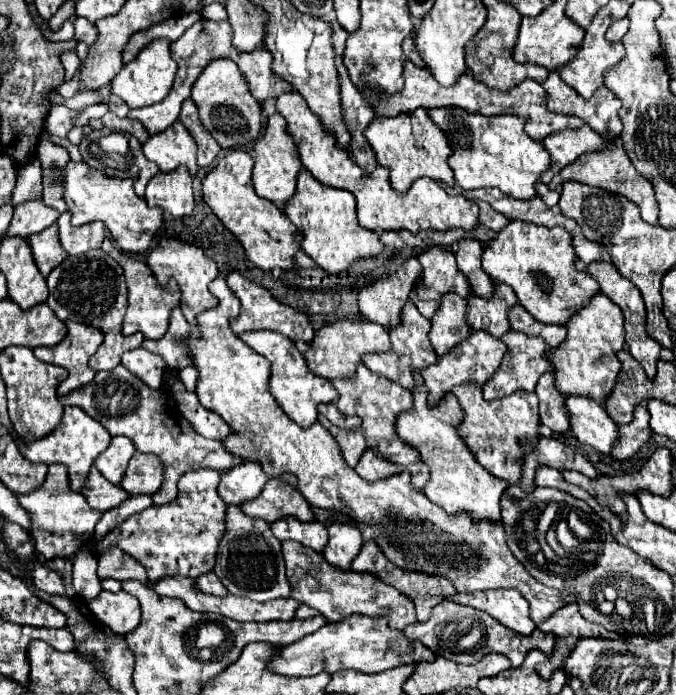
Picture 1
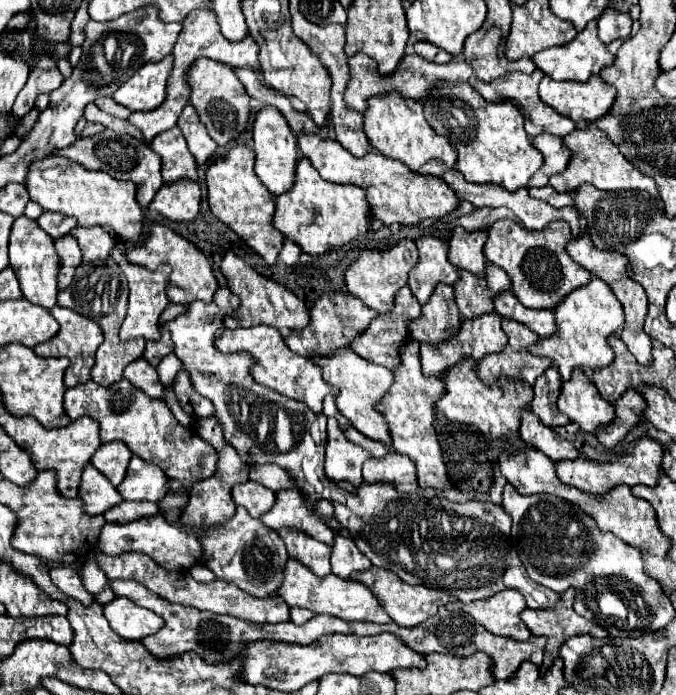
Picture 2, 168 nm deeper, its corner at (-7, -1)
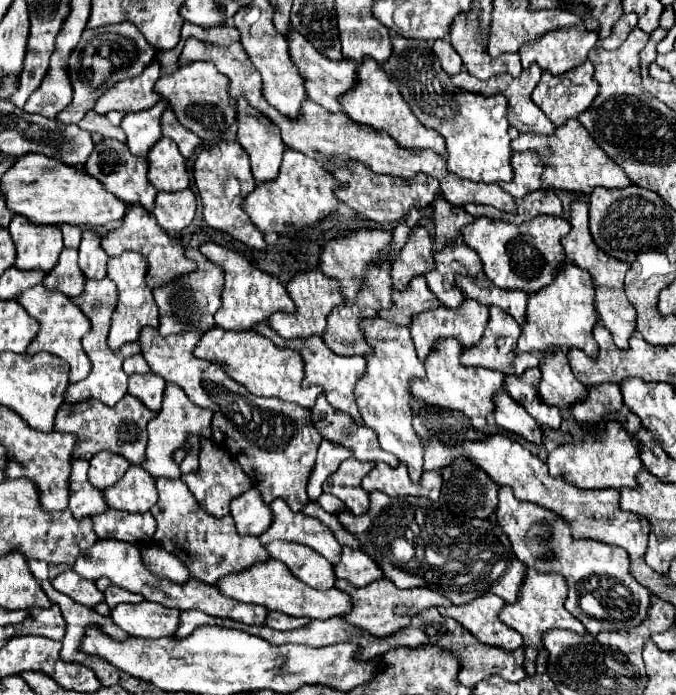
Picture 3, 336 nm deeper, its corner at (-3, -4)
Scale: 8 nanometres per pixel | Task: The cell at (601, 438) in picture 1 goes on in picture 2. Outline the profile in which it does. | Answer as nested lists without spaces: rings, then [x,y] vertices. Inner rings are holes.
[[[575,369],[571,379],[563,383],[557,407],[591,435],[595,435],[597,429],[611,425],[615,417],[613,405],[597,393],[597,387],[581,369]]]

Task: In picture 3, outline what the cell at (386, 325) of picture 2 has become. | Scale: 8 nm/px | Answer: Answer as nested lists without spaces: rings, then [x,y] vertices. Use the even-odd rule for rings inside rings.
[[[369,268],[369,276],[365,276],[365,288],[361,290],[361,296],[357,296],[357,300],[349,302],[345,300],[345,304],[341,304],[341,308],[333,308],[333,312],[329,314],[329,320],[327,320],[327,328],[325,328],[325,336],[323,336],[323,342],[327,344],[327,348],[335,354],[341,354],[341,356],[365,356],[371,352],[371,348],[367,346],[365,338],[363,338],[363,332],[359,328],[361,320],[365,318],[375,318],[379,310],[383,308],[389,308],[391,306],[391,276],[389,276],[389,268]]]

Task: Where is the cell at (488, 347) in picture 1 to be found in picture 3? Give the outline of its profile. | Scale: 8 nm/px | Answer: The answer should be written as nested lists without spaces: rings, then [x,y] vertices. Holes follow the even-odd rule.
[[[465,298],[463,304],[459,304],[457,308],[447,308],[447,306],[437,306],[429,312],[421,312],[421,316],[413,316],[411,324],[409,324],[409,330],[411,330],[411,340],[417,348],[417,356],[421,356],[421,360],[427,358],[427,354],[431,352],[433,348],[433,342],[437,338],[447,338],[447,336],[453,336],[457,338],[463,346],[473,346],[481,340],[483,336],[483,330],[489,322],[489,308],[483,306],[483,304],[477,304],[477,300],[469,300]]]

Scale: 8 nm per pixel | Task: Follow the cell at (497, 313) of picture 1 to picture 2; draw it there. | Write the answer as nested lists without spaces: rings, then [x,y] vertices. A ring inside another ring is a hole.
[[[487,263],[485,279],[465,271],[459,273],[461,273],[461,281],[453,289],[455,289],[457,307],[461,311],[461,317],[465,319],[473,319],[485,313],[495,313],[493,297],[497,297],[497,293],[511,289],[511,281],[505,269],[499,269],[497,265],[491,263]]]

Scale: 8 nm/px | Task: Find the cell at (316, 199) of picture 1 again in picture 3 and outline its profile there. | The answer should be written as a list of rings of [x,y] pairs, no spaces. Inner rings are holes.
[[[287,148],[283,154],[277,180],[257,184],[255,190],[245,196],[243,210],[263,234],[267,232],[285,234],[285,224],[293,224],[295,230],[303,230],[335,212],[339,200],[335,198],[333,188],[337,186],[339,182],[335,180],[335,176],[331,176],[321,164],[317,164],[317,160],[301,152],[293,152],[293,148]]]

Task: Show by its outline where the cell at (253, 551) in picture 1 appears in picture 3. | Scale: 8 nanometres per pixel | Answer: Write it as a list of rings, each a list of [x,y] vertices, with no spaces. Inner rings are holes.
[[[159,478],[157,480],[159,500],[151,508],[151,514],[157,520],[157,532],[153,542],[175,554],[191,572],[191,578],[197,578],[207,584],[215,584],[219,578],[229,576],[233,572],[241,572],[251,568],[257,562],[269,560],[267,550],[261,546],[259,538],[249,536],[241,538],[235,530],[233,518],[223,516],[215,518],[207,514],[191,494],[191,490],[181,480]]]

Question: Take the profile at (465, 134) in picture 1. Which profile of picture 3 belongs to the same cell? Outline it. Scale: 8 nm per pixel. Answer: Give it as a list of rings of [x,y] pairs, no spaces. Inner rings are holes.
[[[391,36],[393,44],[393,56],[383,64],[383,70],[389,74],[391,82],[399,88],[403,100],[409,104],[411,112],[425,124],[427,128],[437,130],[447,144],[447,170],[473,180],[473,182],[509,182],[513,178],[513,170],[509,164],[511,158],[511,136],[509,136],[509,122],[507,122],[507,104],[505,96],[481,96],[471,94],[461,88],[455,88],[451,82],[451,76],[441,68],[439,58],[433,54],[429,42],[421,42],[419,46],[415,40],[405,40],[403,36]]]

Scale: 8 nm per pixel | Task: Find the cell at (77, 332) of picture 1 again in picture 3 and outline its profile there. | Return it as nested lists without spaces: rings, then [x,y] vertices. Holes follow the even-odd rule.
[[[37,284],[37,286],[21,292],[21,296],[15,296],[15,300],[29,312],[29,316],[33,316],[39,322],[39,332],[33,338],[33,342],[29,344],[27,352],[35,354],[39,350],[45,350],[45,352],[51,352],[51,354],[63,358],[71,366],[69,382],[79,382],[79,380],[87,378],[87,374],[91,372],[91,362],[81,346],[81,338],[89,332],[89,318],[83,316],[83,312],[71,302],[71,298],[61,292],[51,292],[43,284]]]

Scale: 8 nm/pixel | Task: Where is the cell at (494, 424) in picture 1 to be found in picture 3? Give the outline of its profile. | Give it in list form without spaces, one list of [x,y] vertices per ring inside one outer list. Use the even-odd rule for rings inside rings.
[[[455,338],[437,340],[429,356],[425,358],[425,378],[413,378],[409,382],[411,396],[421,398],[433,406],[461,410],[469,418],[481,414],[493,414],[495,410],[493,394],[497,390],[503,390],[505,376],[501,372],[493,372],[487,368],[465,368],[459,362],[459,356],[461,356],[461,344]]]

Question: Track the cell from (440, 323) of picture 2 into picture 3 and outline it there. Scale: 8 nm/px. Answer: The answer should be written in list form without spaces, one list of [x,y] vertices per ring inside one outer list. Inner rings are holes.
[[[415,276],[409,282],[409,288],[405,292],[393,290],[393,304],[387,310],[381,310],[379,316],[385,320],[391,320],[393,324],[407,326],[411,322],[411,316],[417,316],[425,310],[437,308],[439,300],[429,290],[425,276]]]

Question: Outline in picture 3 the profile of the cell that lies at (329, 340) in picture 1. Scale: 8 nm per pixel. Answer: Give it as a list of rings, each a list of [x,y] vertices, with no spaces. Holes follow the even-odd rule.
[[[313,268],[313,270],[299,270],[293,274],[293,278],[287,282],[287,292],[291,296],[291,300],[295,302],[295,314],[289,316],[285,312],[275,312],[269,318],[269,326],[283,338],[307,338],[311,334],[323,334],[325,324],[327,324],[327,316],[329,312],[343,302],[343,296],[339,292],[339,284],[325,276],[321,270]]]

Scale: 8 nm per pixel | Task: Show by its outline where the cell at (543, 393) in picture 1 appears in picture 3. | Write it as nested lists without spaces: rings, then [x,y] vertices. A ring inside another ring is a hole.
[[[529,368],[529,372],[523,372],[521,376],[505,376],[505,390],[509,392],[509,396],[519,402],[541,426],[549,426],[549,428],[559,428],[561,424],[561,412],[559,408],[549,408],[539,392],[537,392],[537,384],[539,384],[541,372],[539,368]]]

